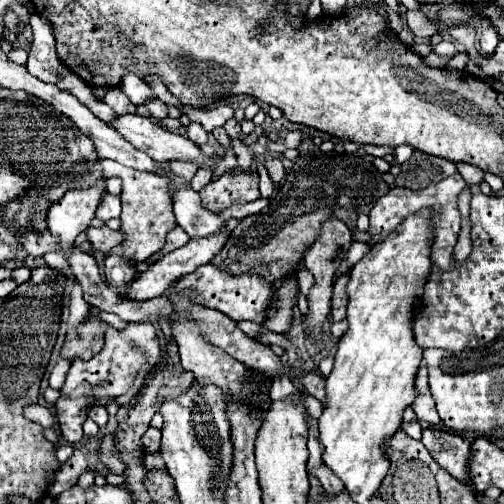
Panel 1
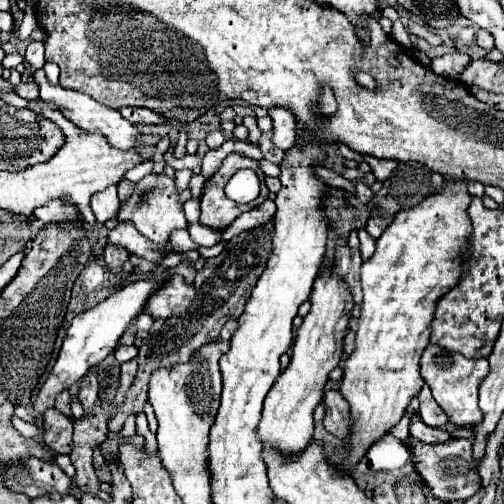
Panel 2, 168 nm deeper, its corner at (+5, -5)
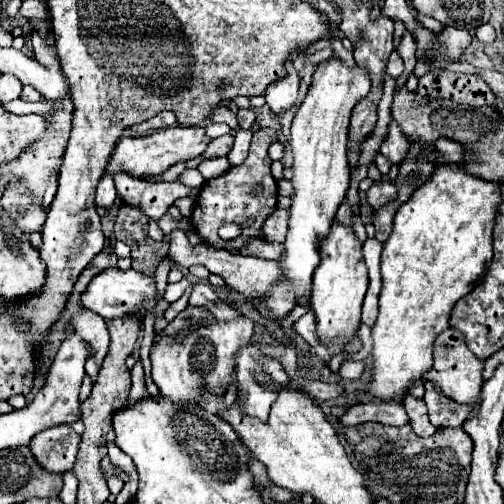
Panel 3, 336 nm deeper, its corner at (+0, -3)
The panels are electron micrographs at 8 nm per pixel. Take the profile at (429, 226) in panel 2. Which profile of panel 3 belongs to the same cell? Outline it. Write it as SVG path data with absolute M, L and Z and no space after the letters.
M437 139L435 151L441 155L437 159L431 179L415 189L415 195L399 207L393 231L383 245L381 255L381 277L383 287L379 295L379 317L371 331L373 339L373 375L367 383L367 391L379 399L401 399L411 383L423 379L425 371L433 365L433 343L441 331L449 327L451 309L455 303L471 293L483 279L491 259L493 259L493 225L499 213L501 183L485 181L461 167L465 161L465 147L451 139Z

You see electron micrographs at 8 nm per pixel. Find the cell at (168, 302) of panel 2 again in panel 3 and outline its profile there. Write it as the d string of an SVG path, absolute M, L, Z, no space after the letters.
M103 269L99 275L95 275L91 279L87 291L81 295L81 305L93 313L99 313L105 319L123 317L129 313L139 313L141 317L145 317L149 311L153 311L155 317L159 317L169 307L169 303L165 299L155 303L155 279L145 277L133 269L127 269L127 271Z

